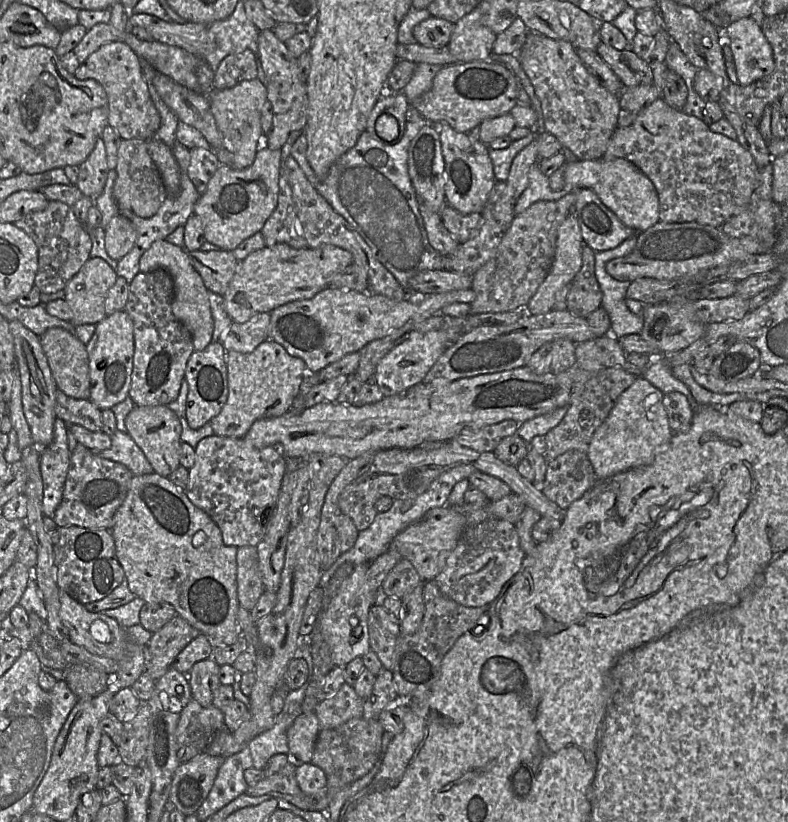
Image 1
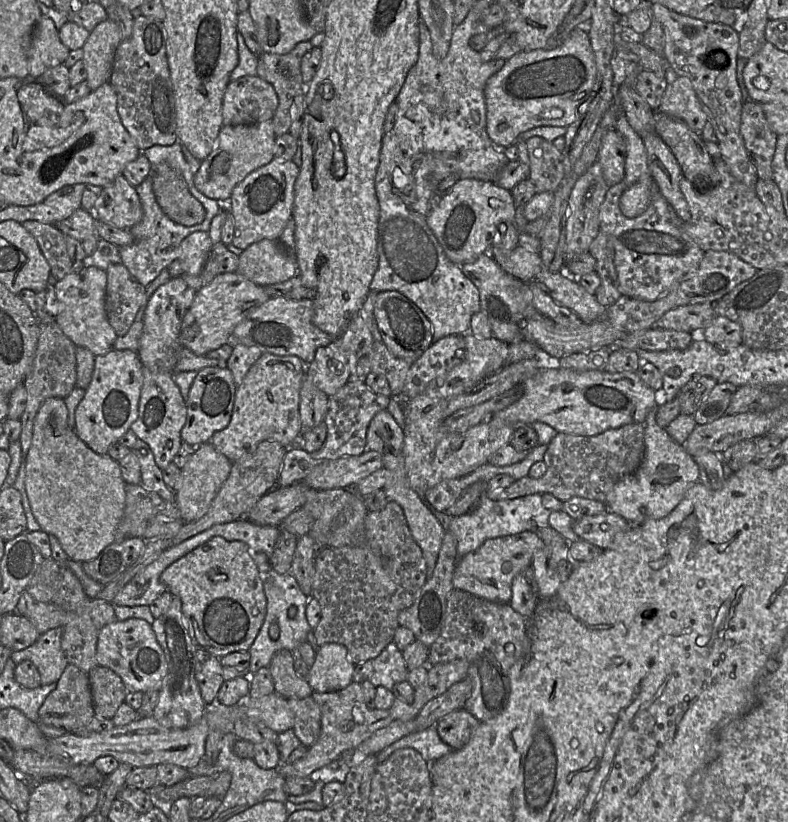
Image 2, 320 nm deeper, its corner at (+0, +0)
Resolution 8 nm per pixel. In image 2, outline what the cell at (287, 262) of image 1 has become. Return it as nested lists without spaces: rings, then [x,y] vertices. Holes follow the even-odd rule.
[[[237,272],[217,275],[197,291],[180,329],[180,343],[196,355],[206,355],[228,343],[235,327],[255,308],[270,299],[264,287]]]

